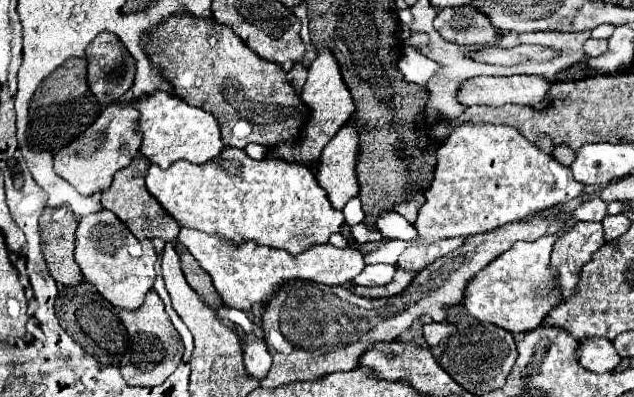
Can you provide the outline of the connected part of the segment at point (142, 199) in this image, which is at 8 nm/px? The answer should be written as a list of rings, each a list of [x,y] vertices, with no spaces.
[[[136,157],[128,167],[120,169],[114,175],[114,183],[108,191],[102,193],[102,207],[116,213],[116,217],[126,223],[126,227],[138,237],[138,239],[154,239],[160,237],[162,241],[176,241],[176,235],[180,233],[180,225],[164,211],[164,207],[158,205],[158,201],[150,195],[150,191],[144,185],[144,175],[150,167],[150,161],[144,157]]]

